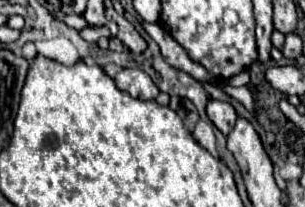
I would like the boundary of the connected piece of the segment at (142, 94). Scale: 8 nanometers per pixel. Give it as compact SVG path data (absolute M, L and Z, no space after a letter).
M122 69L114 77L114 81L122 91L138 99L156 99L156 95L160 93L150 75L146 75L142 69Z

